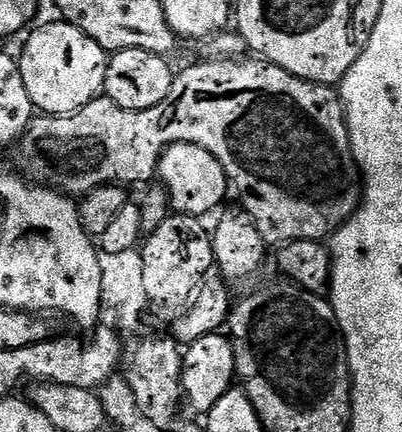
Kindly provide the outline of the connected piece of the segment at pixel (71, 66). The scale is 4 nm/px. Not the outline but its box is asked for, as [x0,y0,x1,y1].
[17,19,109,117]

